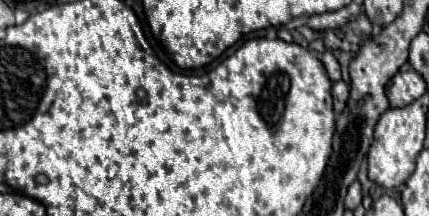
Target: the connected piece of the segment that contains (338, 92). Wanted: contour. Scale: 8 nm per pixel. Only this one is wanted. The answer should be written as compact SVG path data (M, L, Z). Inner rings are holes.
M336 81L332 86L333 106L335 112L341 113L350 97L350 89L344 81Z

